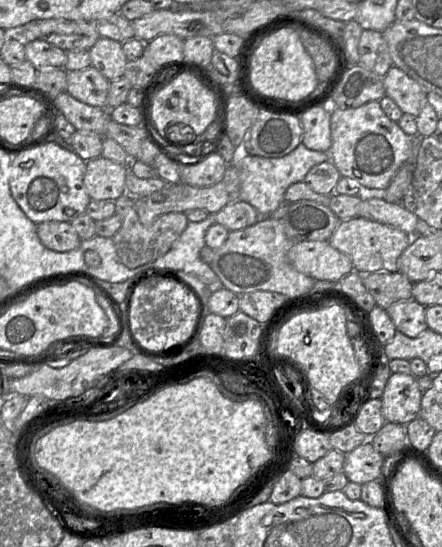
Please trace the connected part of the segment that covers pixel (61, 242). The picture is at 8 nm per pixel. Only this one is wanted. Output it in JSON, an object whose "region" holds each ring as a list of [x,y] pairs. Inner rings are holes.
{"region":[[[45,221],[36,225],[41,243],[50,250],[68,252],[81,244],[82,240],[70,222]]]}

